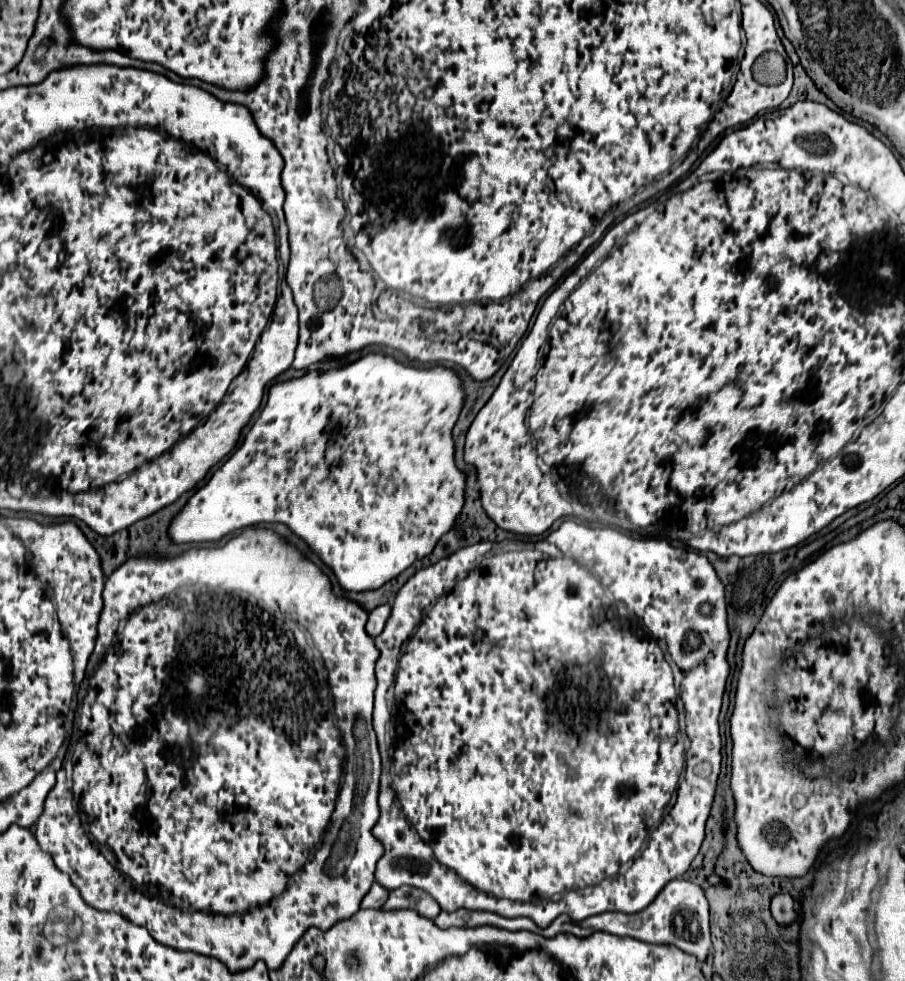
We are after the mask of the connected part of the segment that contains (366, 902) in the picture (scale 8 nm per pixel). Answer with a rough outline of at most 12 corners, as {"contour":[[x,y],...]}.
{"contour":[[379,884],[361,900],[361,908],[381,908],[389,892]]}

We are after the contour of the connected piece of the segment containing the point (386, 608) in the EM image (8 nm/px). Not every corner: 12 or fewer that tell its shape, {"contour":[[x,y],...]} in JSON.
{"contour":[[389,604],[369,612],[365,626],[369,636],[383,632],[391,612]]}

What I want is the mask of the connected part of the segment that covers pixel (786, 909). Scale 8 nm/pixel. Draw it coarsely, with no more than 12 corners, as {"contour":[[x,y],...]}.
{"contour":[[789,894],[771,900],[771,914],[779,924],[797,918],[795,902]]}

